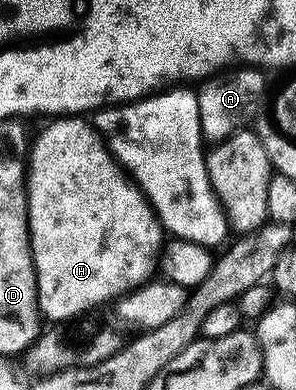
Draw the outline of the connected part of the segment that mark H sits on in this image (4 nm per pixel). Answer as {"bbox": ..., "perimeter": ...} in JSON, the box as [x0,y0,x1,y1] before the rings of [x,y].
{"bbox":[27,117,165,320],"perimeter":[[[55,117],[50,120],[51,123],[47,128],[44,129],[43,133],[38,137],[35,145],[31,149],[31,159],[29,158],[29,172],[27,175],[27,229],[31,233],[31,257],[35,261],[35,280],[37,281],[37,289],[39,290],[39,313],[44,320],[47,319],[71,319],[74,315],[79,315],[82,311],[87,311],[90,307],[95,307],[98,303],[107,303],[118,300],[120,297],[127,294],[128,291],[134,291],[135,288],[143,286],[144,283],[148,282],[152,278],[151,275],[155,271],[155,263],[157,267],[157,260],[161,255],[161,244],[165,239],[165,232],[158,219],[155,218],[155,212],[151,209],[151,204],[147,202],[147,199],[143,195],[142,191],[135,186],[134,182],[125,174],[124,168],[117,162],[114,154],[109,150],[108,144],[105,142],[104,136],[100,135],[95,130],[94,126],[90,122],[87,123],[83,117]]]}

